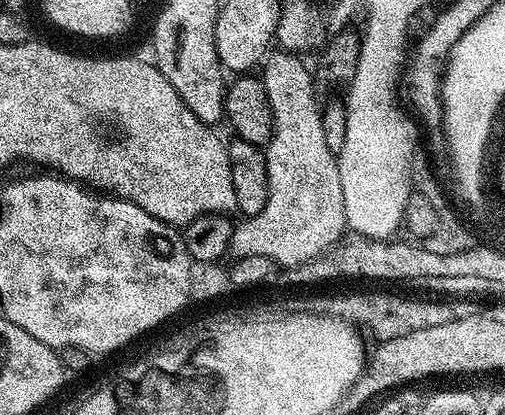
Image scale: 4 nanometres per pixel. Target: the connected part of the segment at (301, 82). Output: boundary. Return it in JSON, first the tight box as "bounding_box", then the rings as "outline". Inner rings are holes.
{"bounding_box":[230,50,347,267],"outline":[[[276,50],[262,65],[266,98],[270,98],[270,110],[274,118],[272,137],[266,145],[268,194],[266,206],[259,214],[243,219],[240,222],[242,224],[233,229],[230,250],[237,259],[266,257],[279,267],[302,265],[313,261],[337,244],[347,229],[340,166],[330,146],[326,146],[326,134],[322,134],[322,104],[321,101],[316,101],[318,93],[313,69],[309,65],[307,68],[300,59],[299,55],[287,50]]]}

